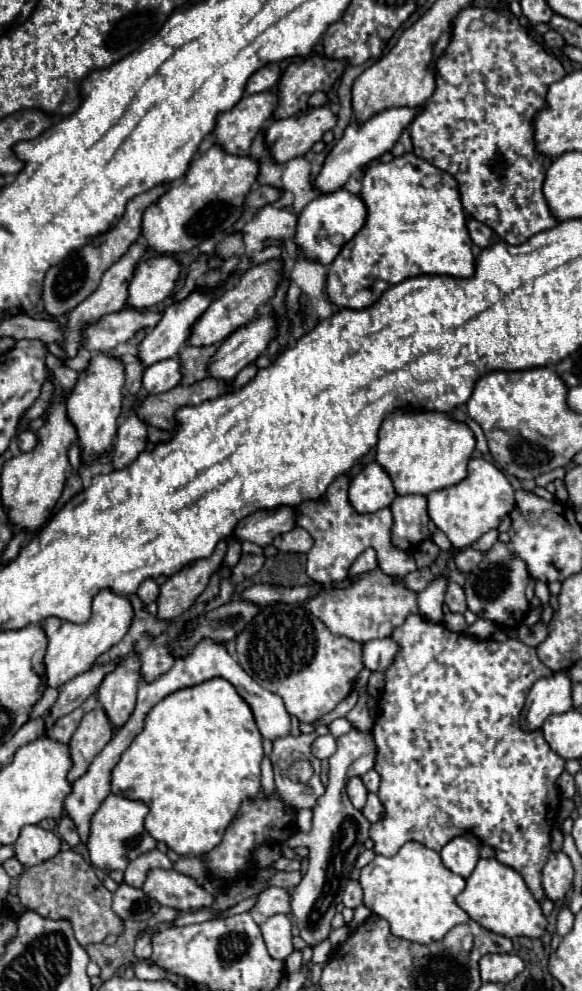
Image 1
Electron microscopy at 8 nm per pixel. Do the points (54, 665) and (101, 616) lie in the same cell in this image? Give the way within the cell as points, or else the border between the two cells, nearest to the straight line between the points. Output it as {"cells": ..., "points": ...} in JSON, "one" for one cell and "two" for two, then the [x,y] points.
{"cells":"one","points":[[76,641]]}

